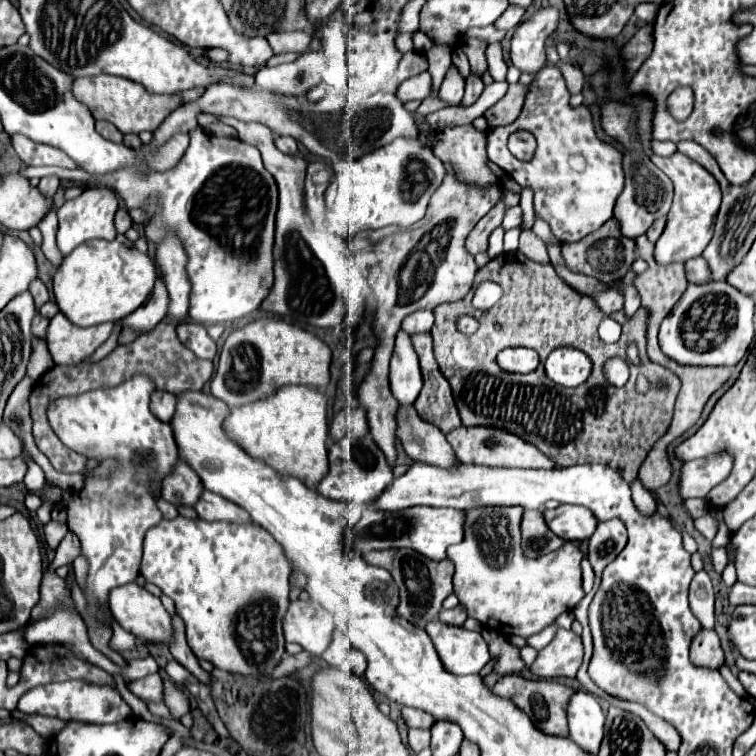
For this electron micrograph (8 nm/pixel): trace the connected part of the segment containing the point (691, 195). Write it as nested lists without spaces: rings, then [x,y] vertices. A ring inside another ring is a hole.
[[[681,153],[671,157],[657,157],[653,155],[651,161],[673,181],[675,197],[669,211],[669,219],[661,239],[655,243],[655,261],[669,265],[669,263],[685,263],[685,275],[689,283],[707,283],[709,281],[709,267],[703,257],[703,249],[713,237],[713,223],[721,205],[721,189],[719,183],[711,173],[707,173],[699,163],[687,159]],[[695,257],[695,259],[693,259]]]

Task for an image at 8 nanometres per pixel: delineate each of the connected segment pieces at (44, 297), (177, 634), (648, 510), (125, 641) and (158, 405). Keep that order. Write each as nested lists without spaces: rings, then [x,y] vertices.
[[[37,279],[35,283],[31,283],[29,293],[33,295],[33,299],[35,299],[35,307],[37,307],[37,309],[49,301],[49,291],[47,291],[47,287],[45,287],[45,283],[43,283],[41,279]]]
[[[177,613],[172,617],[173,639],[169,645],[169,650],[173,658],[183,665],[199,681],[210,687],[211,677],[208,672],[200,666],[197,657],[193,654],[187,644],[185,625]]]
[[[635,479],[635,481],[631,483],[631,491],[633,491],[633,501],[635,501],[635,505],[637,505],[637,509],[639,509],[641,513],[645,513],[645,515],[655,513],[655,509],[657,509],[655,499],[653,499],[651,491],[647,491],[639,479]]]
[[[113,625],[111,627],[113,629],[113,637],[111,637],[111,647],[115,649],[115,647],[125,647],[125,649],[133,649],[135,647],[135,643],[137,643],[137,639],[131,635],[131,633],[127,633],[125,629],[121,629],[119,625]]]
[[[153,391],[151,413],[157,415],[159,421],[171,421],[171,417],[175,413],[175,395],[171,395],[167,391]]]

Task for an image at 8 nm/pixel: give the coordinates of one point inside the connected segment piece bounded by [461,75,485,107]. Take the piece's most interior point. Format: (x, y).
(474, 86)

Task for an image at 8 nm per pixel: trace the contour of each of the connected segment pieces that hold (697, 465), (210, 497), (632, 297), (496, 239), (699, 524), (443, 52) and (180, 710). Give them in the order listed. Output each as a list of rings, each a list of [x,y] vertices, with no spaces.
[[[709,455],[703,459],[693,459],[683,465],[679,491],[683,499],[705,497],[717,483],[727,479],[727,473],[733,469],[731,455]]]
[[[203,491],[201,499],[195,505],[195,511],[205,521],[229,521],[229,523],[253,523],[247,511],[243,511],[239,505],[211,493]]]
[[[629,285],[629,287],[625,287],[625,289],[623,289],[623,293],[625,293],[625,316],[627,318],[631,318],[635,315],[635,311],[641,307],[641,299],[639,299],[639,293],[637,293],[631,285]]]
[[[497,227],[493,233],[491,233],[491,237],[489,237],[489,249],[487,249],[487,253],[489,253],[489,257],[491,259],[495,259],[497,255],[501,255],[503,253],[503,227]]]
[[[707,513],[707,515],[703,515],[703,517],[699,517],[697,521],[695,521],[695,527],[697,527],[697,531],[701,533],[701,535],[705,535],[709,541],[713,541],[713,537],[717,535],[717,521]]]
[[[435,45],[435,47],[429,51],[429,73],[431,73],[431,77],[433,77],[435,91],[437,91],[437,87],[441,85],[443,75],[447,73],[447,69],[449,69],[449,65],[451,65],[451,53],[453,53],[453,47],[451,47],[451,45]]]
[[[163,679],[163,701],[175,719],[181,719],[185,713],[189,713],[187,695],[177,685],[173,685],[171,679]]]

